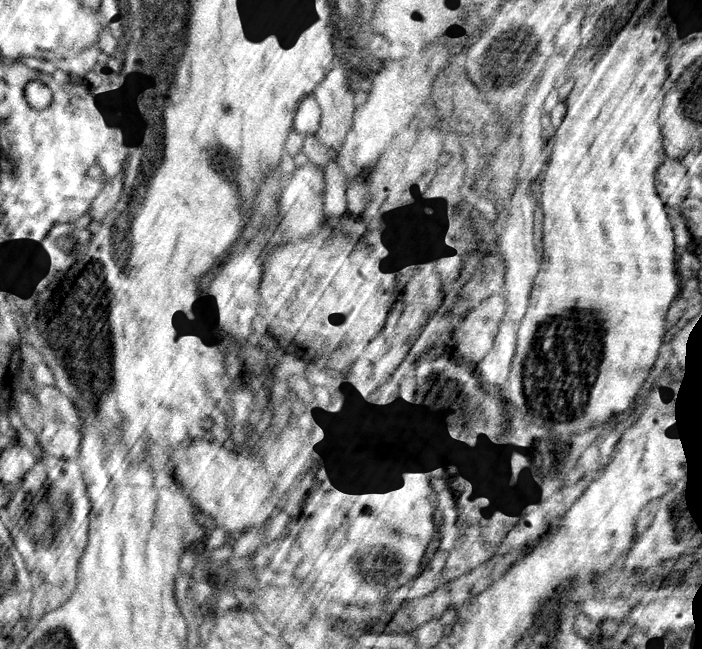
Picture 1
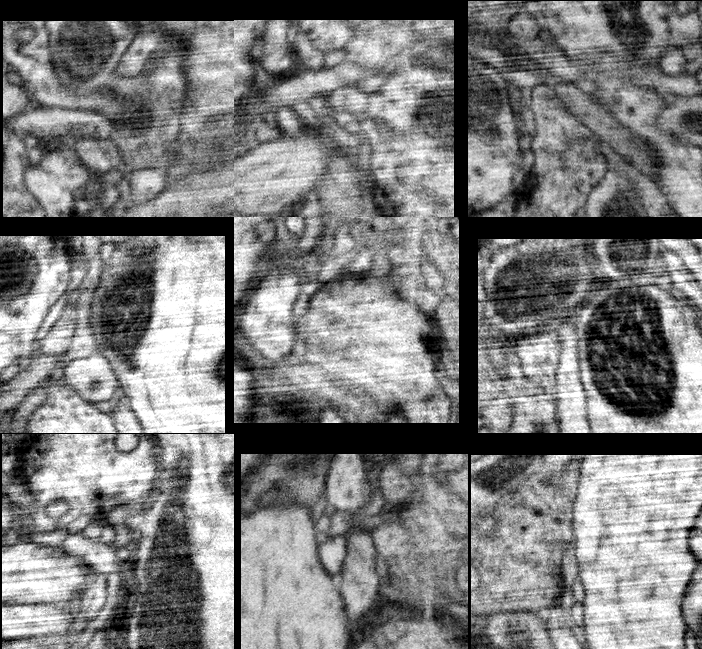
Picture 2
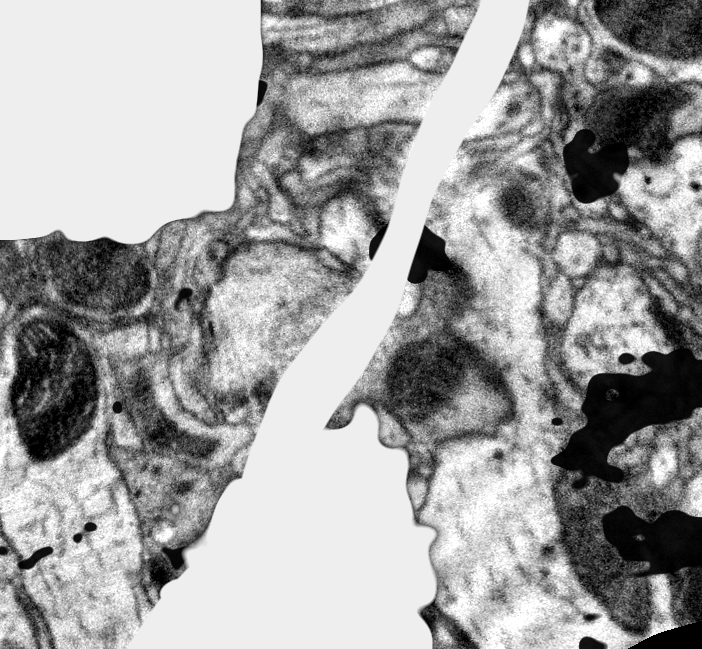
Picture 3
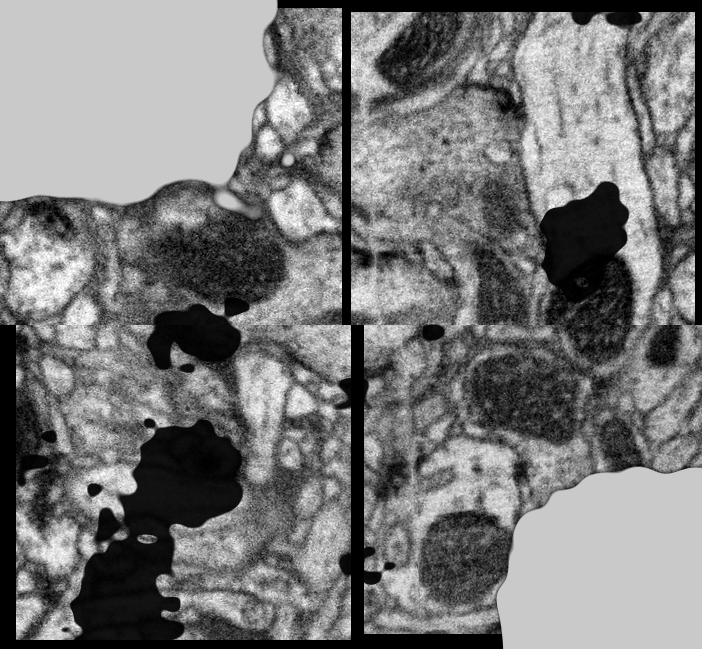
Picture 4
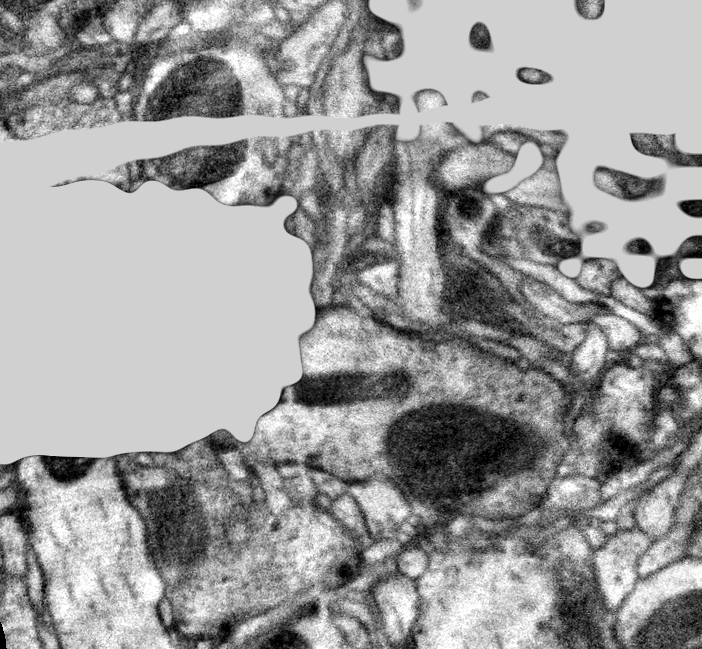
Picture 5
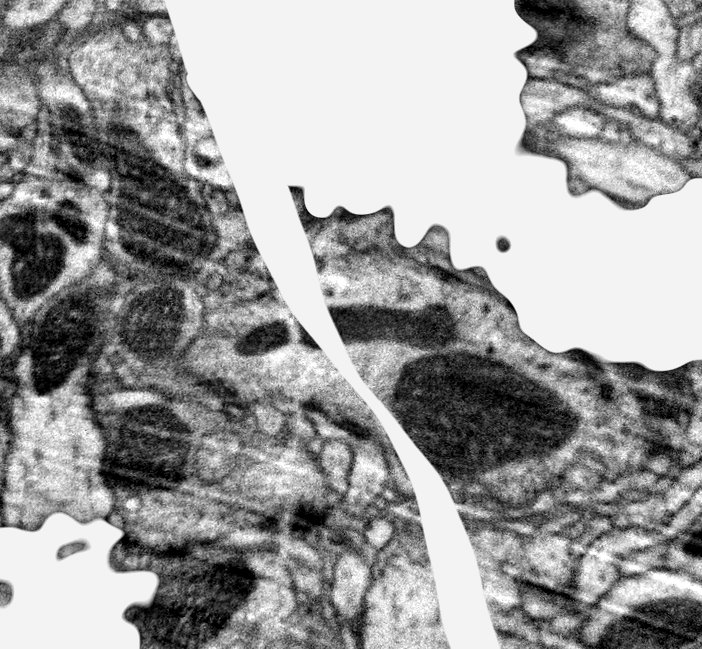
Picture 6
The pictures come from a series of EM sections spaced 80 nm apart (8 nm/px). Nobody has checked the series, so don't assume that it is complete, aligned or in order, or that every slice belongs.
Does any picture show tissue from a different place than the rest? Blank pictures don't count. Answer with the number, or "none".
none

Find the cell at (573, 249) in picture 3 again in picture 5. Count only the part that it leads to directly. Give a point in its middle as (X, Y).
(622, 336)

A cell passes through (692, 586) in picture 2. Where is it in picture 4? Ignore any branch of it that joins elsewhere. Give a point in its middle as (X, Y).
(677, 59)

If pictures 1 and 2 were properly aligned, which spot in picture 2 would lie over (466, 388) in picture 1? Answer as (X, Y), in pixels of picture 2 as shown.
(535, 306)

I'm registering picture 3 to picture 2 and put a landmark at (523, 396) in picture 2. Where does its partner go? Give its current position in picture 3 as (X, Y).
(159, 380)

